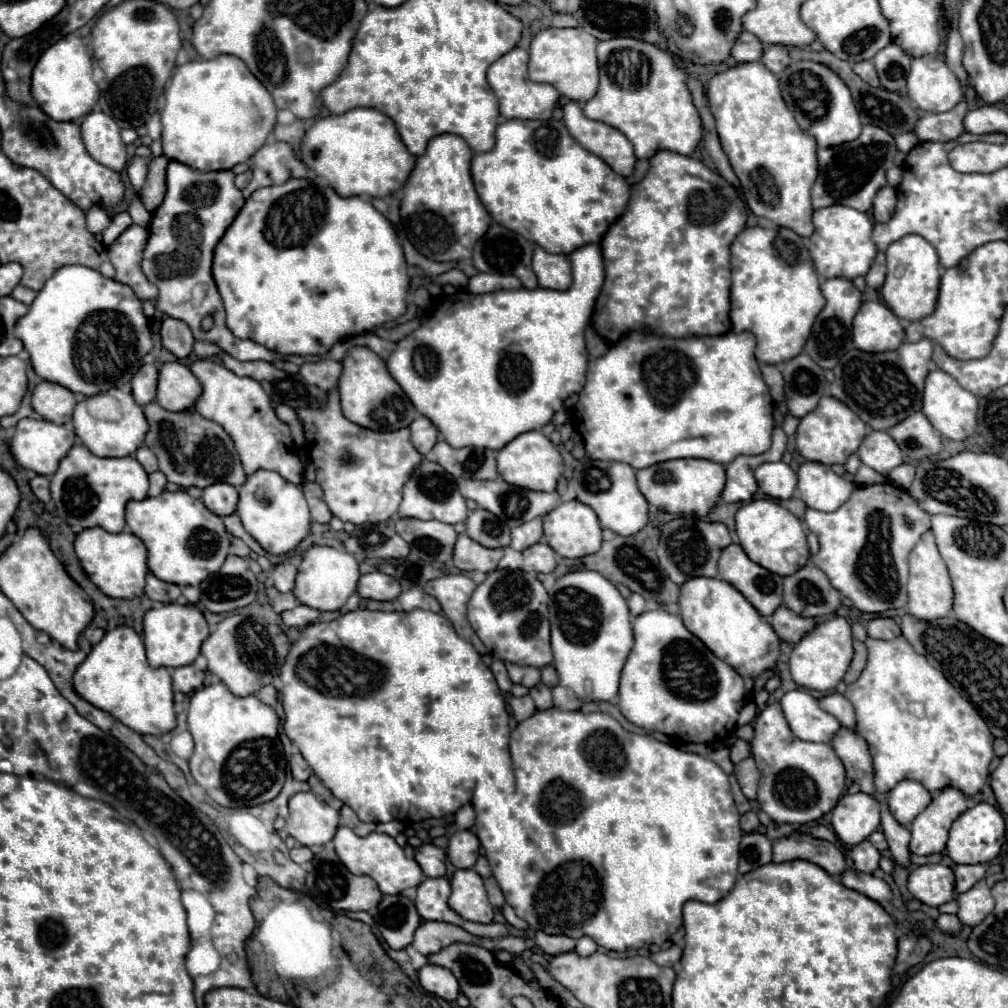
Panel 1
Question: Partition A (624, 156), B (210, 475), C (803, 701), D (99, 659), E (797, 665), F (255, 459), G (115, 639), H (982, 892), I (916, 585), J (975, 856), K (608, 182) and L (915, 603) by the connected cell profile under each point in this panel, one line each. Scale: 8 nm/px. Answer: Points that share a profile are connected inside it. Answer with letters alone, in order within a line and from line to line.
A
B
C
D G
E
F
H
I L
J
K

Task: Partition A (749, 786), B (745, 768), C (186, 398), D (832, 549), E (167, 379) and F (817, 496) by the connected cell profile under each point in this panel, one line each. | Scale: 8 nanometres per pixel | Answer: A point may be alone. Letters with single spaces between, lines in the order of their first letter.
A B
C E
D
F

